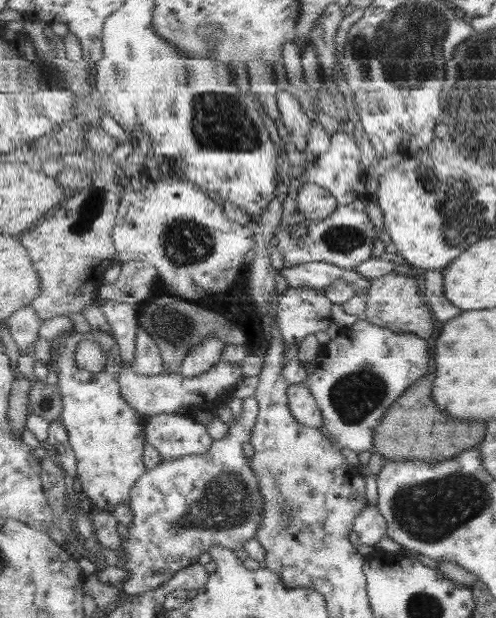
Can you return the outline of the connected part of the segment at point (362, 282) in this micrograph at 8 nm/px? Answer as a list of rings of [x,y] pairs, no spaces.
[[[306,263],[303,265],[284,266],[280,273],[285,277],[288,286],[326,289],[338,279],[344,279],[366,292],[371,286],[372,279],[362,276],[357,270],[346,270],[330,263]]]

